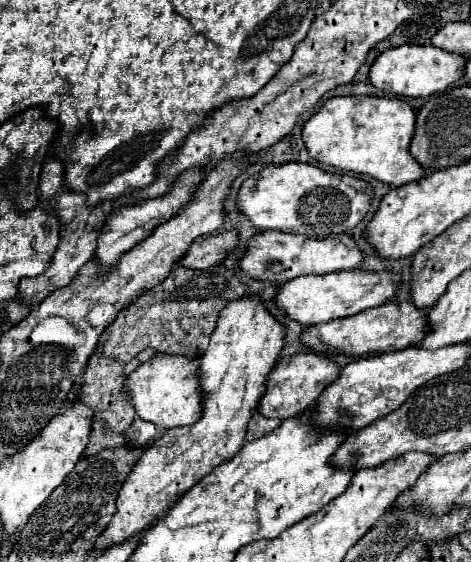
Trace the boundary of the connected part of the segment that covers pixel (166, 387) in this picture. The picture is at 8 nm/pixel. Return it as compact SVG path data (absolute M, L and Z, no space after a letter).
M155 355L147 363L141 363L125 379L125 393L135 407L135 413L159 429L173 429L189 425L201 417L201 395L199 395L199 359L189 361L183 355Z

